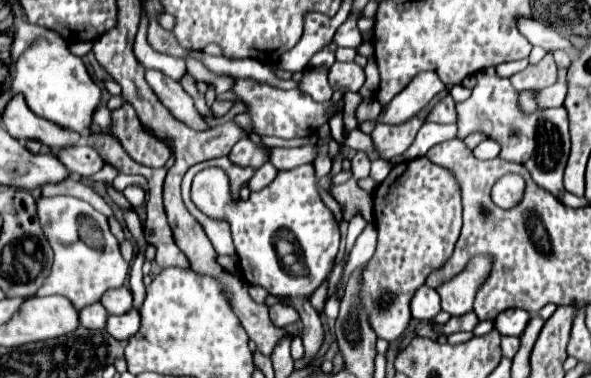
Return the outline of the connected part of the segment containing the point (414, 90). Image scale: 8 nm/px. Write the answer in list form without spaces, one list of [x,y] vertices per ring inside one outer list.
[[[432,72],[418,74],[402,90],[400,96],[396,96],[388,106],[382,108],[382,114],[378,120],[390,126],[404,124],[410,118],[414,118],[420,110],[424,110],[430,104],[430,100],[438,96],[442,90],[446,90],[446,86],[440,82],[440,78],[436,78],[436,74]]]

